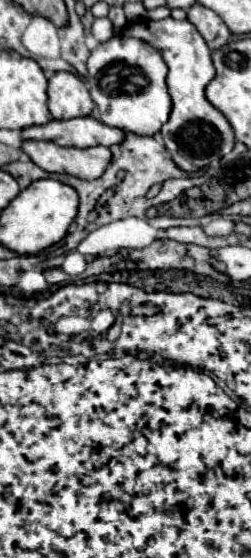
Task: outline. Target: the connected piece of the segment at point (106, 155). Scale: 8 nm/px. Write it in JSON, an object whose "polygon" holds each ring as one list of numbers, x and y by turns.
{"polygon":[[23,141,23,151,49,173,67,173,79,179,99,179,111,163,109,147,73,149,59,147,51,141]]}

